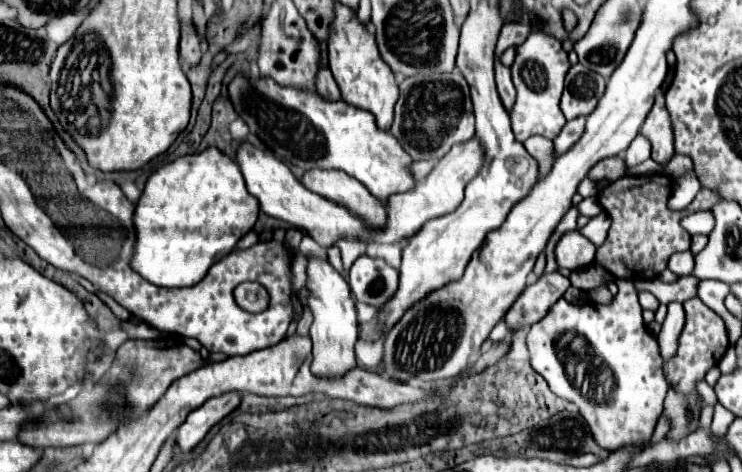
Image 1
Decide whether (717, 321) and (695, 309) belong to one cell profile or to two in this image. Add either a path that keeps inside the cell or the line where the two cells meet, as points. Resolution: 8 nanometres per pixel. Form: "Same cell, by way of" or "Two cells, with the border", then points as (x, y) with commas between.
Same cell, by way of (707, 313)

